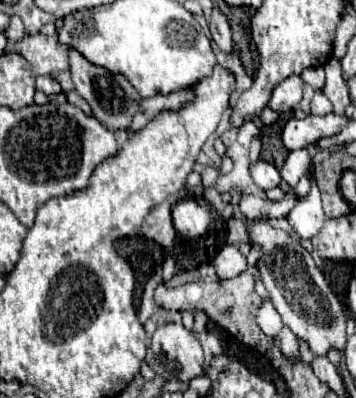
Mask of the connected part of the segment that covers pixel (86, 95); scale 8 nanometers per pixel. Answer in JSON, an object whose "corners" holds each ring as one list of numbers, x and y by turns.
{"corners":[[69,47,69,65,71,65,71,77,75,83,77,93,89,103,93,117,97,117,103,125,107,125,111,131,115,129,127,129,133,115,139,111,139,93,135,87,121,75,115,75,103,67,97,67,89,63,77,49]]}

